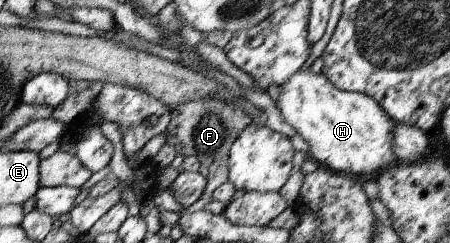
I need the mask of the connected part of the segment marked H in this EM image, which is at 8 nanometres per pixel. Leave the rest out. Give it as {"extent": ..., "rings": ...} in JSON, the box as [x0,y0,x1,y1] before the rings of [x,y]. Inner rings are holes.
{"extent":[277,67,398,177],"rings":[[[300,67],[280,85],[277,108],[284,122],[294,128],[310,146],[308,158],[319,162],[320,166],[356,177],[356,174],[378,175],[387,166],[398,162],[393,152],[393,129],[396,123],[388,117],[380,104],[363,93],[338,89],[322,72],[314,73],[310,68]]]}

